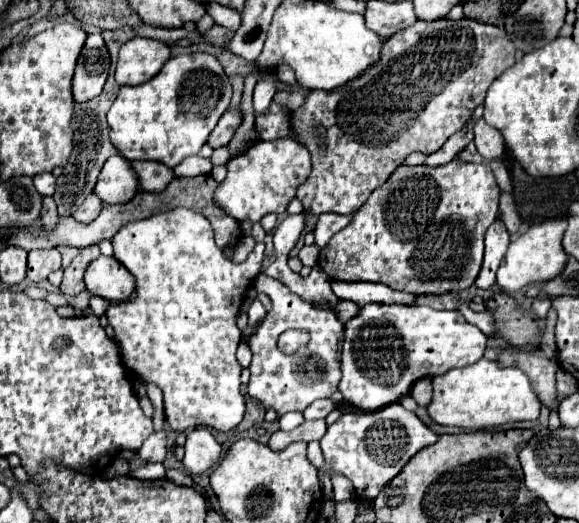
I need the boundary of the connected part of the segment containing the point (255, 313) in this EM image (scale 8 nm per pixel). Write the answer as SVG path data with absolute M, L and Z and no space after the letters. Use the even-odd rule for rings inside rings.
M254 299L254 303L252 303L250 309L248 309L248 325L246 325L246 329L242 331L242 339L244 339L244 341L246 341L246 337L248 337L248 331L252 331L252 327L254 327L256 323L260 323L260 319L264 319L264 315L266 315L264 305L262 305L258 299Z

